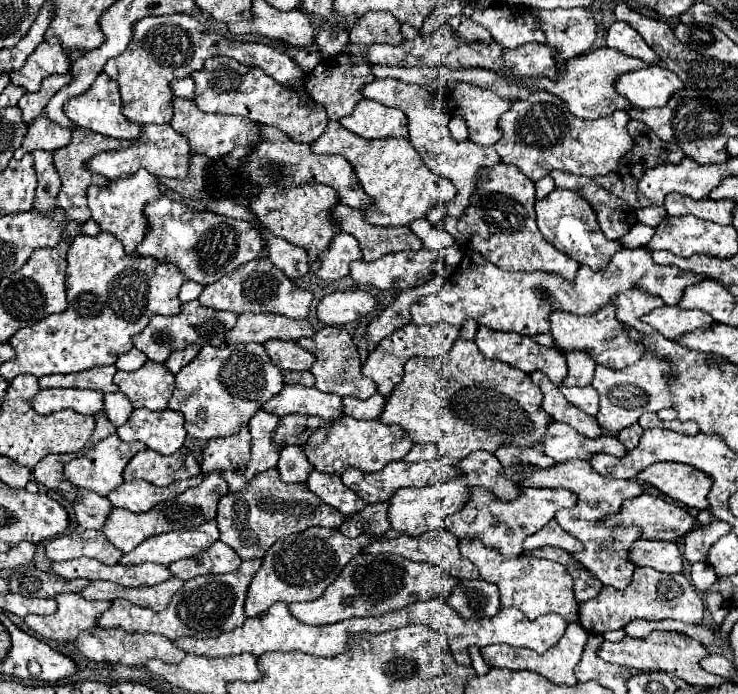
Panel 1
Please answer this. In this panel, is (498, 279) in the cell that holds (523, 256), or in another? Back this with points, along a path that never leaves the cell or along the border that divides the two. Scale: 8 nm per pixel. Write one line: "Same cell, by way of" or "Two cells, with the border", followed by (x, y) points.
Two cells, with the border (465, 251), (479, 252), (480, 256), (484, 257), (484, 260), (505, 271), (545, 272), (572, 282)

